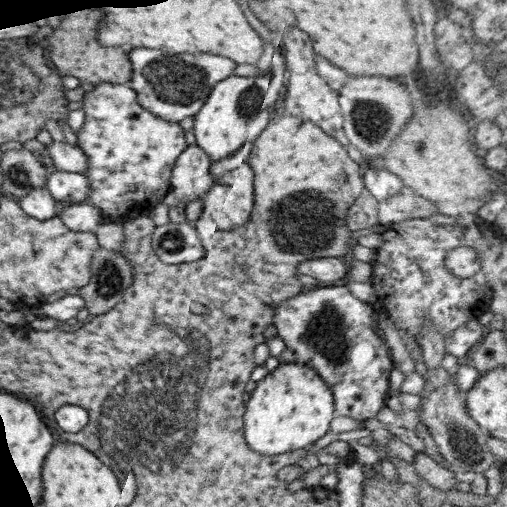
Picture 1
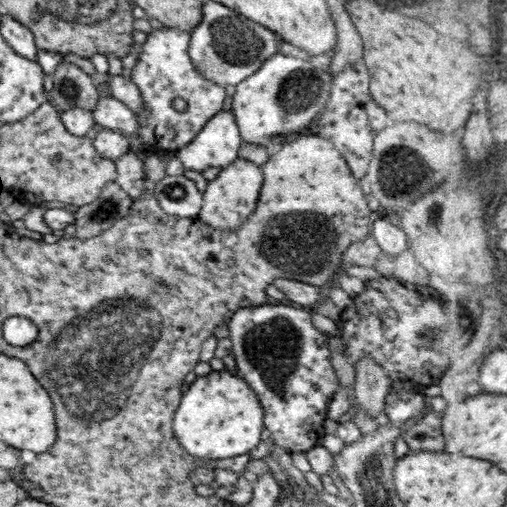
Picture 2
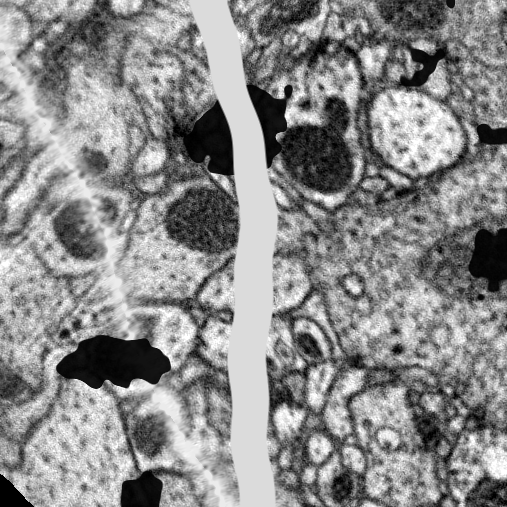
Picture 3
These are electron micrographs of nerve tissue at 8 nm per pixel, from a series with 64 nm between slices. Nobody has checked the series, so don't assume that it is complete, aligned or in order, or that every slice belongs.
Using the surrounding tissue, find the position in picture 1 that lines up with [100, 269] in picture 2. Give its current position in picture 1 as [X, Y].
[124, 342]

